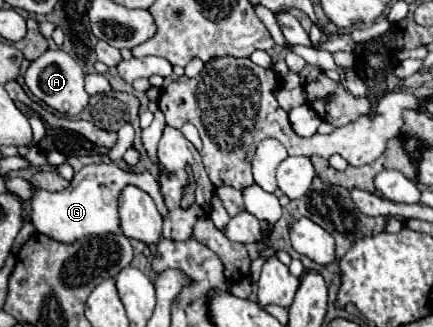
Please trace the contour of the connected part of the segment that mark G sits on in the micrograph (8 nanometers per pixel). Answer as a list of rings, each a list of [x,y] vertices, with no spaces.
[[[105,162],[105,164],[91,164],[91,166],[85,166],[79,172],[75,172],[69,188],[65,188],[63,192],[47,192],[47,190],[35,188],[35,194],[31,196],[31,202],[29,202],[31,224],[35,226],[35,230],[39,234],[45,234],[45,236],[49,236],[57,242],[65,242],[65,244],[75,242],[89,234],[97,236],[97,234],[119,232],[117,196],[127,184],[135,184],[137,188],[147,190],[149,196],[155,200],[159,212],[163,216],[167,214],[157,180],[149,172],[133,174],[133,172],[117,168],[113,162]]]

